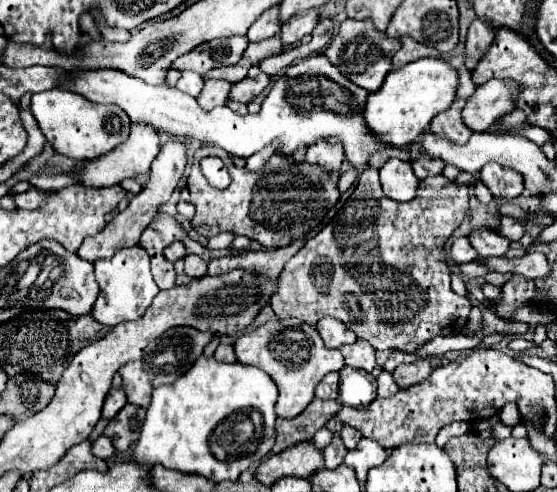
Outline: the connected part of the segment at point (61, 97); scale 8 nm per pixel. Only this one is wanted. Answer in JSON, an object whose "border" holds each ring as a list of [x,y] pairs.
{"border":[[[53,88],[33,94],[31,112],[53,150],[75,160],[95,160],[129,138],[131,120],[119,106],[93,104],[69,90]]]}

